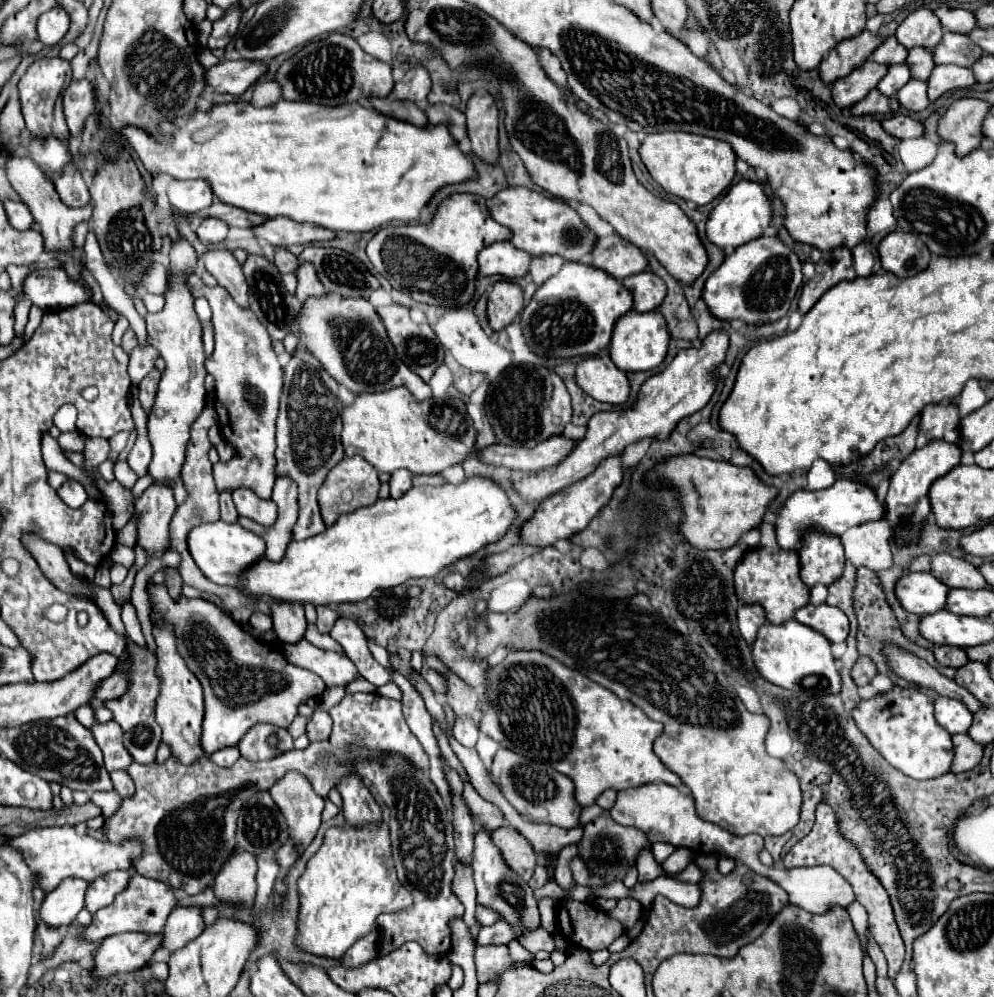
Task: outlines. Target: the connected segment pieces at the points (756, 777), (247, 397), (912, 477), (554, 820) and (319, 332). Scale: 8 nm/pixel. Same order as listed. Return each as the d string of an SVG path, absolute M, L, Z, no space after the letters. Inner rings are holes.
M580 589L570 593L554 593L552 597L530 595L514 613L496 613L486 607L482 613L476 613L472 621L486 627L486 633L482 635L478 635L474 625L466 627L466 639L476 641L476 661L486 659L498 647L542 651L566 667L580 671L598 685L608 687L620 699L640 707L652 721L664 723L662 735L654 741L654 751L660 761L670 771L678 773L684 785L692 791L696 811L702 819L716 823L734 835L784 835L798 825L802 809L798 777L786 769L782 759L766 753L764 737L770 729L766 715L750 713L734 687L728 683L728 677L714 671L712 659L704 653L704 649L666 623L662 613L652 607L646 595L638 593L628 599L606 599L586 595Z
M196 275L186 277L186 287L194 297L206 297L212 307L214 353L206 359L206 371L216 379L214 407L224 439L236 449L230 461L214 463L214 483L218 493L238 487L252 489L260 499L270 499L276 481L274 423L282 391L282 367L272 349L270 335L258 317L242 311L222 287L206 287Z
M942 439L942 441L930 441L926 447L916 449L902 461L898 471L890 479L890 489L888 489L888 495L884 501L884 507L886 507L884 519L890 523L890 529L894 531L894 539L898 543L902 543L902 545L918 543L918 537L926 523L926 517L932 513L932 507L928 501L928 489L938 477L942 477L954 465L960 463L960 455L962 455L962 451L958 445Z
M498 749L498 753L494 755L494 761L490 765L490 777L500 787L502 795L510 801L510 805L520 815L524 815L528 821L550 823L550 825L558 825L558 827L566 827L566 829L580 825L580 807L572 795L574 785L566 775L554 771L552 767L534 763L514 751Z
M330 293L322 299L308 299L292 329L306 335L308 351L312 351L322 367L352 393L388 391L404 385L418 401L432 397L432 389L396 357L378 313L366 299L342 299Z

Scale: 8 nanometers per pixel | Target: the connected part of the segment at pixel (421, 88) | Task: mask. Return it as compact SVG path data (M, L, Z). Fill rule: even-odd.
M414 67L410 69L392 89L392 95L400 101L424 101L426 95L430 93L430 77L424 67Z

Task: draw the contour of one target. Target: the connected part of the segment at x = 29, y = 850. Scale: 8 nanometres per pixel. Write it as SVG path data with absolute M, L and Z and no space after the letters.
M74 827L32 829L20 837L10 839L10 845L22 853L26 865L34 871L34 887L40 887L44 893L52 891L66 877L80 877L84 881L90 881L114 869L128 869L134 857L140 855L138 841L124 841L122 845L96 841L90 835L76 835Z

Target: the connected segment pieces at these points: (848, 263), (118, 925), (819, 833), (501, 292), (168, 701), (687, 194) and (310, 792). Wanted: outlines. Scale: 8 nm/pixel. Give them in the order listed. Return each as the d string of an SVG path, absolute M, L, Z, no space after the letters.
M836 247L830 251L824 251L820 261L816 263L814 277L802 287L800 293L800 311L808 313L814 303L836 283L840 281L852 281L856 279L854 263L852 263L852 251L848 247Z
M134 867L128 869L130 879L124 891L120 891L114 899L114 903L110 903L108 907L98 909L92 915L92 923L82 927L80 939L88 941L88 943L98 943L104 937L122 933L122 931L134 931L134 933L162 933L162 927L166 923L166 917L170 915L170 911L176 905L176 897L174 897L174 889L156 881L156 879L146 879L142 875L138 875L138 871Z
M824 799L816 807L816 823L814 823L812 831L804 839L800 839L786 853L782 863L784 863L784 867L787 869L802 866L830 865L848 883L852 883L852 889L854 889L854 895L856 895L858 903L862 903L866 907L866 911L868 911L868 931L876 939L880 949L884 951L884 955L888 959L890 979L894 981L898 971L900 971L900 967L902 967L902 961L904 961L904 943L902 943L902 937L900 937L900 931L898 931L898 925L896 925L896 919L894 919L894 909L892 909L890 897L888 897L886 889L882 887L882 883L878 881L878 877L868 869L868 865L866 865L862 853L858 851L858 847L850 839L846 839L842 835L840 825L838 825L838 815L834 813L834 809Z
M496 281L488 295L488 321L494 331L510 325L524 307L524 291L514 281Z
M158 623L154 627L154 639L158 645L158 675L162 679L160 695L156 699L156 721L162 727L162 741L170 747L172 757L184 765L192 765L202 757L208 757L200 745L202 721L204 721L204 695L202 685L194 673L186 667L182 657L176 651L176 637L170 625Z
M654 133L640 145L640 157L648 173L670 195L694 201L696 205L708 205L714 201L736 175L736 153L726 141L702 137L694 133Z
M296 771L284 775L284 779L270 789L270 795L286 817L290 843L302 855L322 825L324 799L316 795L310 781Z

